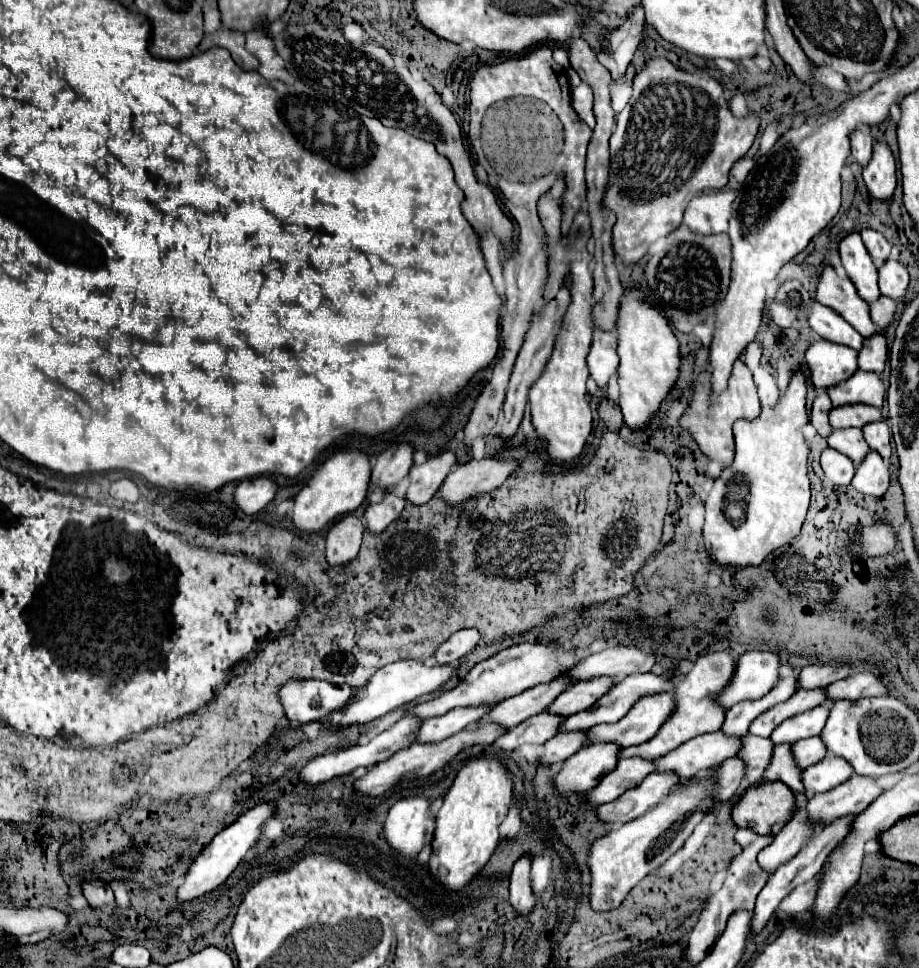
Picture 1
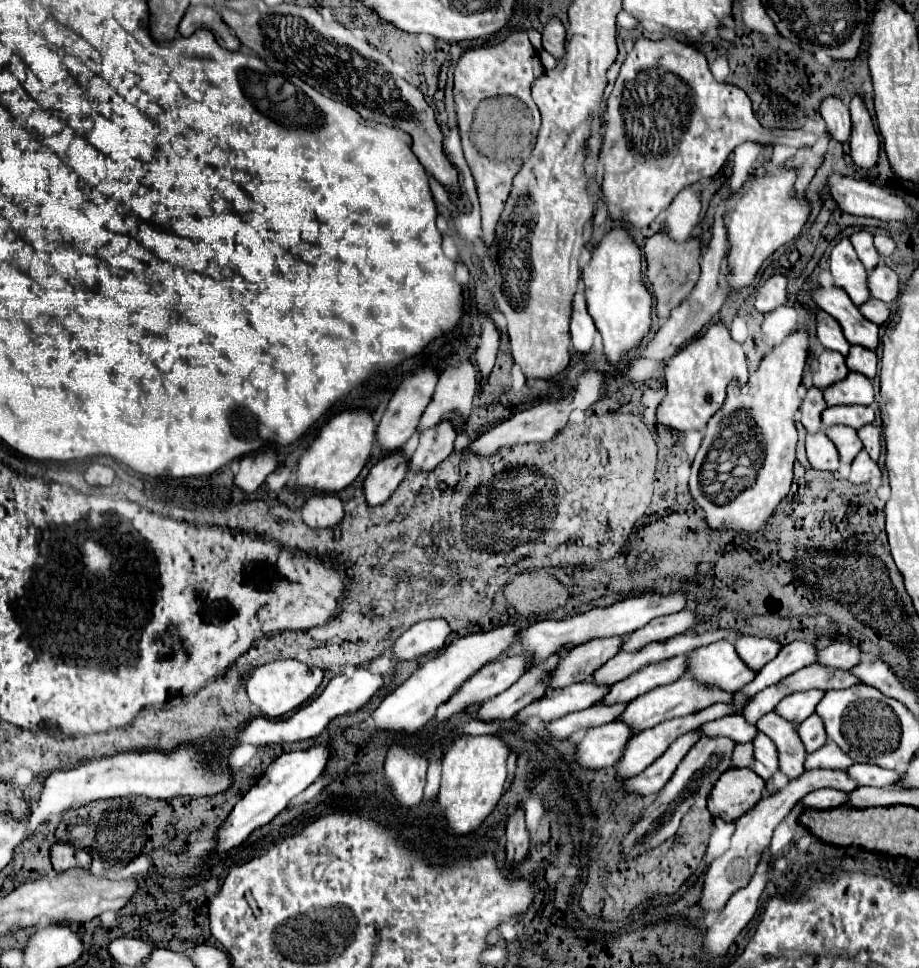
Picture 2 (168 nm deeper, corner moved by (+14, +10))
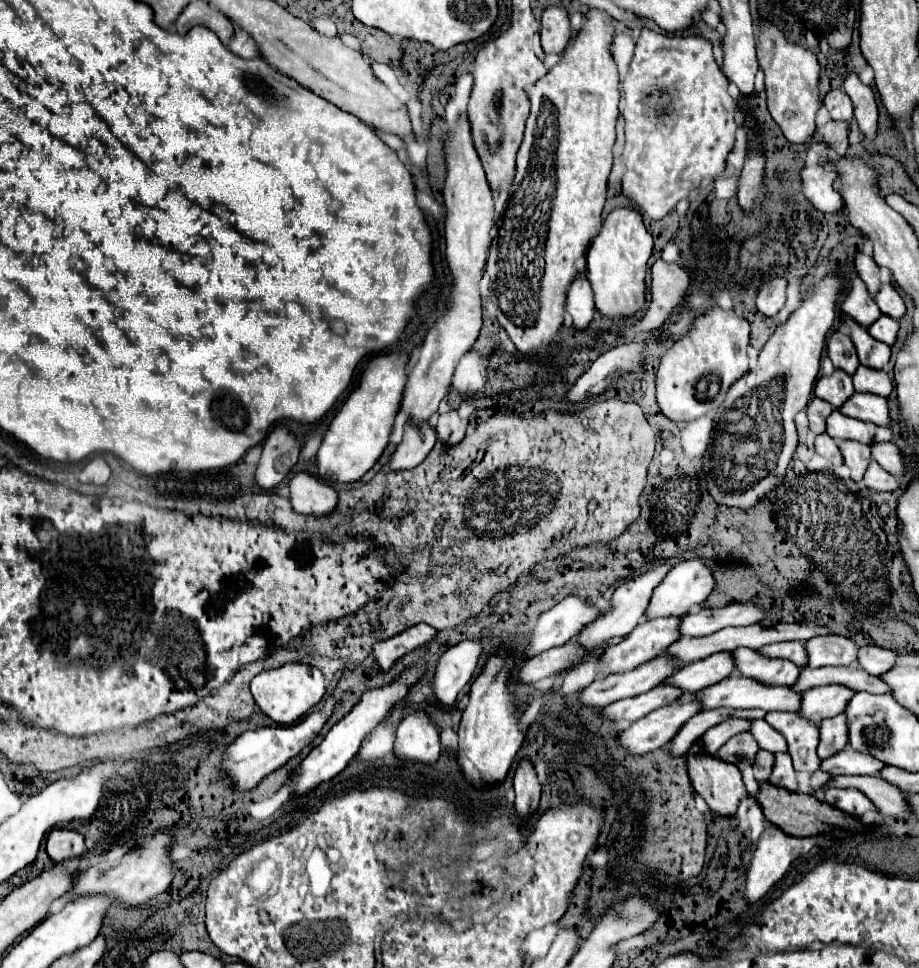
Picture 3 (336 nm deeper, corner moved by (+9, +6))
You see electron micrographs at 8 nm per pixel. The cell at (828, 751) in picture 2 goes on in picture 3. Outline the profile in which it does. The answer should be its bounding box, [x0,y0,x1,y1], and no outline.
[821,749,883,775]

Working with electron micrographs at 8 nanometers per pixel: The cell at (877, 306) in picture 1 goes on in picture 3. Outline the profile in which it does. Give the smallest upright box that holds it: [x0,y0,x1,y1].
[869,313,899,345]

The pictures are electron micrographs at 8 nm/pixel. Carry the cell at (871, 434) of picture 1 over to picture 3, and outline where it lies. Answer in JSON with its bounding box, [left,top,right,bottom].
[871,443,903,477]

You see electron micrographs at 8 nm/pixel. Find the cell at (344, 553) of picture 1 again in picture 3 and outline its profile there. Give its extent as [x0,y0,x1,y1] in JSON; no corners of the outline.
[289,473,337,517]

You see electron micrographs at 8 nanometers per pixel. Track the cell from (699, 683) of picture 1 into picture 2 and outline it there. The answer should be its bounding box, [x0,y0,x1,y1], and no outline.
[686,639,756,691]

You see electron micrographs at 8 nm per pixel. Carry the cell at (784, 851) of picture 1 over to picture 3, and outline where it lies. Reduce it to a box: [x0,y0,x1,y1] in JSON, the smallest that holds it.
[825,789,875,817]

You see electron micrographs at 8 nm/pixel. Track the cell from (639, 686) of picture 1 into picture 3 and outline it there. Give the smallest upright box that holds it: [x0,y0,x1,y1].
[663,653,733,691]

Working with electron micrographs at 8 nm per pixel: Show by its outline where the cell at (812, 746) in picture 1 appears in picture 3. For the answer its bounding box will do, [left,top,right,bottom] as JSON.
[817,715,847,759]

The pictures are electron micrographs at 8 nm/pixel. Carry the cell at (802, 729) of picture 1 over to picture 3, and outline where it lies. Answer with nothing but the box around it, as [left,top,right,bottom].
[797,685,853,725]

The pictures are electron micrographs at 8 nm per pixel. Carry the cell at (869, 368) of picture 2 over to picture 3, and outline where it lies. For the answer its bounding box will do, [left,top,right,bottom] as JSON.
[853,365,893,397]

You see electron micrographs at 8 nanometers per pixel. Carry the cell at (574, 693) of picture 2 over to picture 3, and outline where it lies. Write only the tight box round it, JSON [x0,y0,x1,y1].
[577,657,679,709]

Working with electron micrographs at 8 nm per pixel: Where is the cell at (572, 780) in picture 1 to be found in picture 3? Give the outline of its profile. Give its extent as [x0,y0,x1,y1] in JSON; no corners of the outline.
[615,703,701,755]

